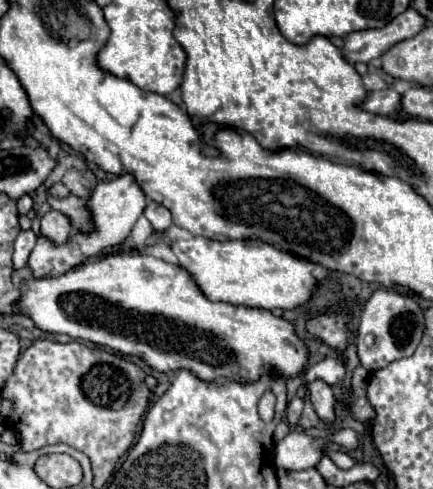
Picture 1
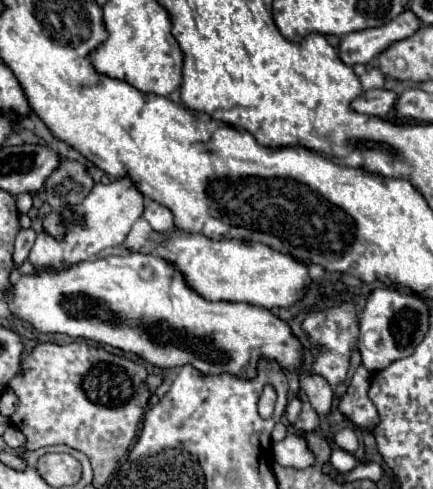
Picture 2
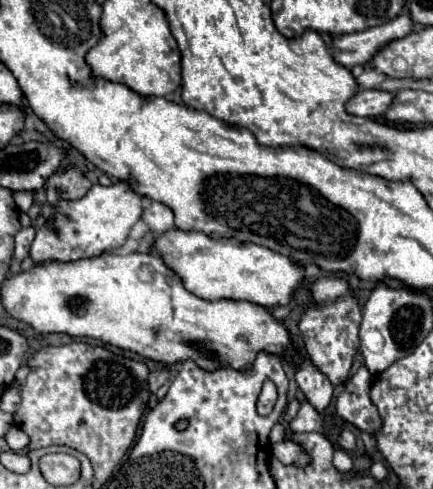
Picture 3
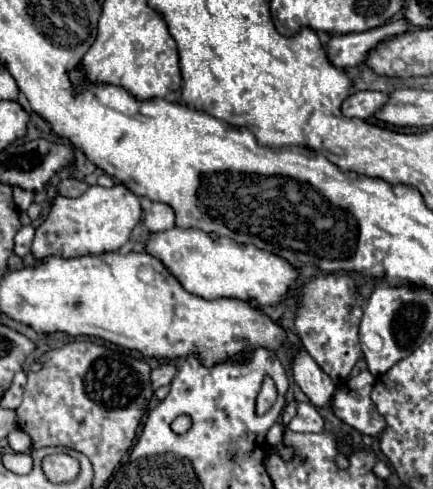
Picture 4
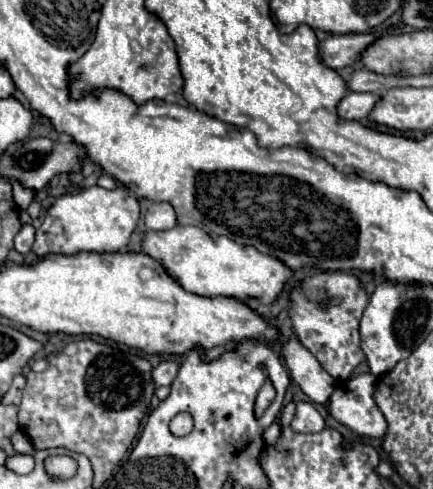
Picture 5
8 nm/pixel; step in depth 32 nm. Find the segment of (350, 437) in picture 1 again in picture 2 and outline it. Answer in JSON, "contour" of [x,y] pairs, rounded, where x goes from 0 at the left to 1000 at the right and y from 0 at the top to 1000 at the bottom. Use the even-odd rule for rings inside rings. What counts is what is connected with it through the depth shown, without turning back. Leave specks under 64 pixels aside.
{"contour":[[[792,875],[771,890],[771,904],[792,920],[813,928],[827,916],[827,898],[815,877]]]}

